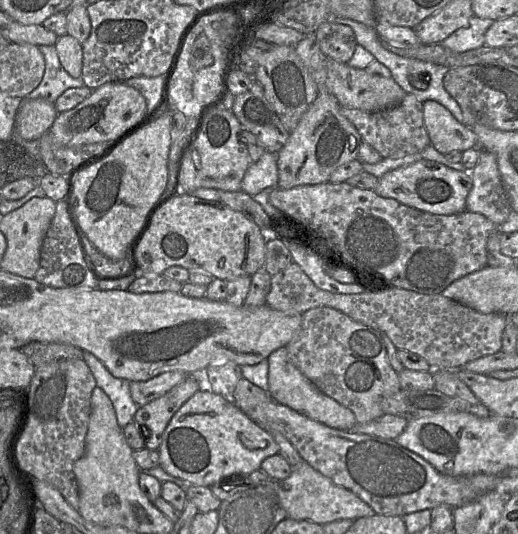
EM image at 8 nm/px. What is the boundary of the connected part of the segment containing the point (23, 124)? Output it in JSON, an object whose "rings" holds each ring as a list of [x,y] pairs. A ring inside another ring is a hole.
{"rings":[[[44,98],[23,99],[16,114],[16,134],[27,141],[39,140],[58,114],[54,102]]]}

